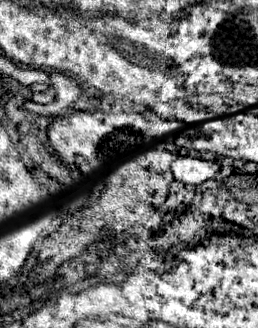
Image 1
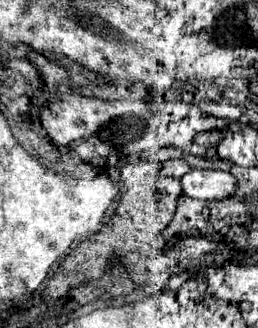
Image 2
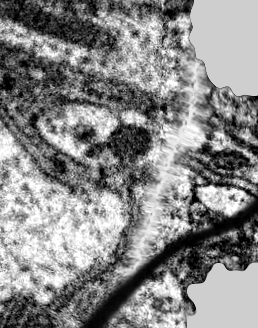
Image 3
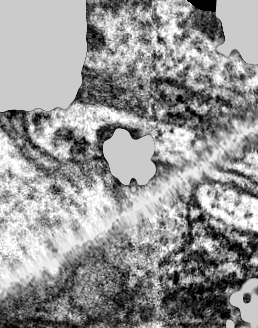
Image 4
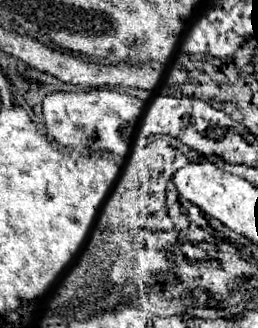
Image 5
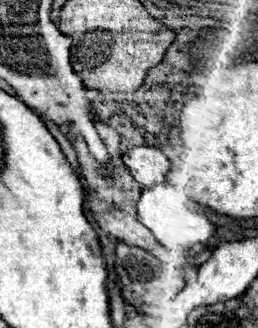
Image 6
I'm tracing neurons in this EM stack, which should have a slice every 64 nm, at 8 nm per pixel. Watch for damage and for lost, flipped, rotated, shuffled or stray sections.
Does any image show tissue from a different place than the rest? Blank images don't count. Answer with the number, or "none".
6

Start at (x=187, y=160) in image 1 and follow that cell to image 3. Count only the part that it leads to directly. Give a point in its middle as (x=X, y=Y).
(x=236, y=203)

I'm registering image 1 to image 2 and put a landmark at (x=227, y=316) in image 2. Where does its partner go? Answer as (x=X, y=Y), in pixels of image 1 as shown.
(x=229, y=313)

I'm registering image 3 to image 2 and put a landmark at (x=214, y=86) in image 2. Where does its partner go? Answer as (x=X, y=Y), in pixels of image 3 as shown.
(x=226, y=103)

